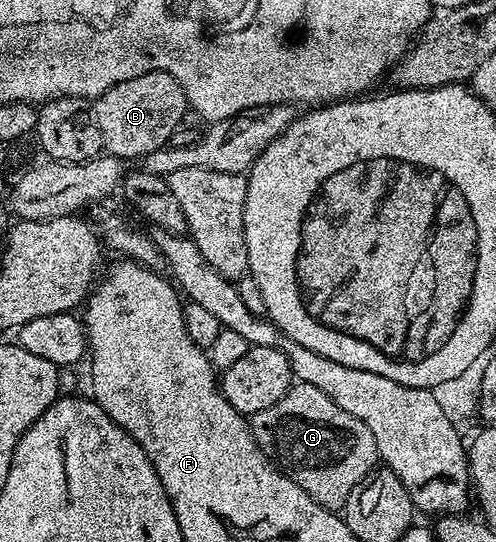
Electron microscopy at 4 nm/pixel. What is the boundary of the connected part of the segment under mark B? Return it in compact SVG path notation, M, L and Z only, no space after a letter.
M152 70L131 80L117 82L91 104L91 120L99 128L106 153L122 160L144 158L168 142L189 105L179 82L166 70Z

